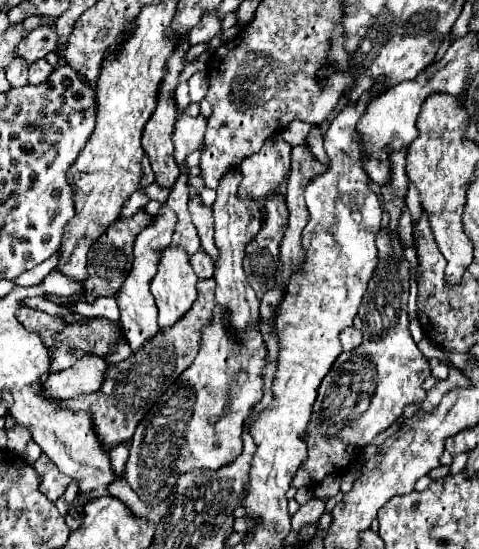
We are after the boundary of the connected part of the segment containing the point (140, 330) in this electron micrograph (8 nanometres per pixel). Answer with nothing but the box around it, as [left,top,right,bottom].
[117,204,177,350]

